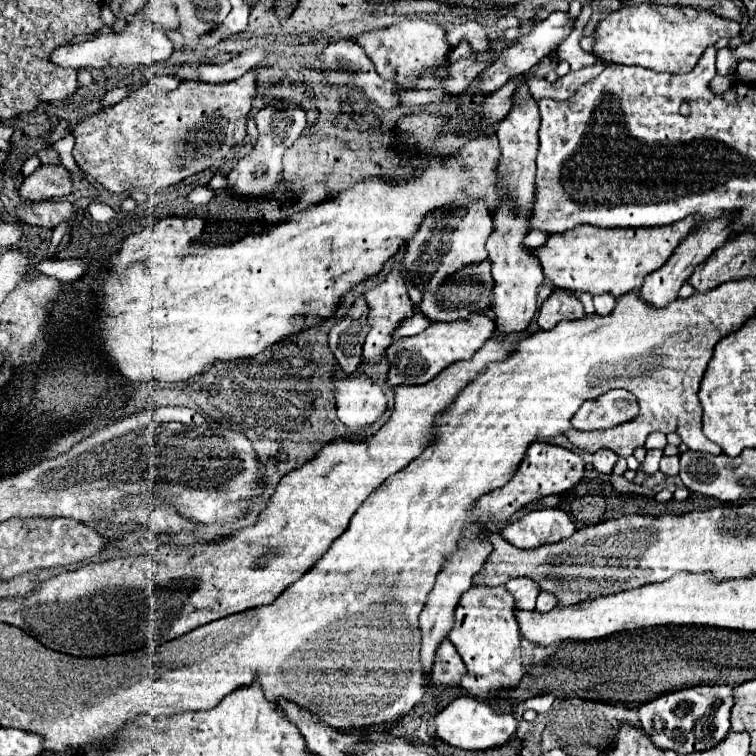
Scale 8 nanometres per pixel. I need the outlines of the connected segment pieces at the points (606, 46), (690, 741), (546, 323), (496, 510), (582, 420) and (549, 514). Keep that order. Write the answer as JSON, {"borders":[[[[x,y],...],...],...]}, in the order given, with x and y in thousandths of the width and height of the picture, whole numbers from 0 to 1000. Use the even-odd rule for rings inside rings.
{"borders":[[[[862,1],[823,7],[810,15],[786,38],[786,73],[802,81],[825,86],[847,86],[862,94],[910,97],[929,75],[937,60],[944,60],[955,49],[979,44],[979,30],[955,25],[944,15],[921,12],[913,7],[868,7]]],[[[918,906],[918,909],[905,909],[899,914],[876,917],[873,922],[849,930],[844,935],[844,946],[852,970],[868,988],[889,991],[899,999],[899,996],[942,991],[947,983],[952,983],[966,967],[968,933],[971,927],[966,906]]],[[[733,382],[712,411],[712,430],[714,435],[730,435],[746,422],[767,422],[772,417],[775,417],[772,403],[759,388],[751,388],[746,382]]],[[[709,583],[698,591],[698,599],[693,602],[693,610],[688,612],[688,620],[683,623],[683,628],[667,644],[653,647],[651,652],[640,655],[635,665],[630,665],[630,676],[624,676],[624,689],[643,694],[646,687],[669,687],[706,660],[757,647],[762,639],[767,639],[770,631],[772,631],[772,610],[767,602],[746,591]]],[[[807,515],[794,525],[775,530],[757,554],[762,567],[804,567],[836,557],[847,546],[841,525],[828,515]]],[[[709,673],[664,697],[661,708],[688,726],[706,726],[722,718],[746,716],[759,702],[757,687],[743,673]]]]}

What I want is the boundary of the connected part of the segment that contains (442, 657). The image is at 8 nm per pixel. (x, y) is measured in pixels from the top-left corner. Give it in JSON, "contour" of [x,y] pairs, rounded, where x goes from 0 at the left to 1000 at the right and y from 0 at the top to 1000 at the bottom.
{"contour":[[[587,845],[577,861],[574,882],[569,890],[569,898],[574,906],[606,906],[608,898],[616,893],[616,880],[606,869],[606,861],[601,853]]]}

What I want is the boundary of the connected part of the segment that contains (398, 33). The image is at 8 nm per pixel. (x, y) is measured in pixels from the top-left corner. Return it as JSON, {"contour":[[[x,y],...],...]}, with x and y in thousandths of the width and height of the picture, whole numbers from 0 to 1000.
{"contour":[[[537,25],[537,28],[521,30],[516,36],[484,41],[484,44],[474,46],[468,54],[492,78],[492,83],[497,86],[497,94],[503,97],[503,102],[508,102],[508,104],[529,104],[526,110],[532,115],[545,118],[542,107],[548,107],[563,91],[571,91],[574,99],[590,99],[590,94],[579,94],[587,73],[593,70],[590,41],[585,36],[579,36],[579,33],[566,30],[566,28]]]}

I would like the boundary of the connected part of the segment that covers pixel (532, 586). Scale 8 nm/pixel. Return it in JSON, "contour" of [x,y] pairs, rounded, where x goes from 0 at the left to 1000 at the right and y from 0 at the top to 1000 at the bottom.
{"contour":[[[683,763],[683,766],[675,766],[669,771],[672,782],[677,784],[680,795],[683,795],[683,806],[693,806],[693,808],[704,808],[706,806],[706,798],[709,798],[709,790],[714,784],[714,774],[701,766],[701,763]]]}

